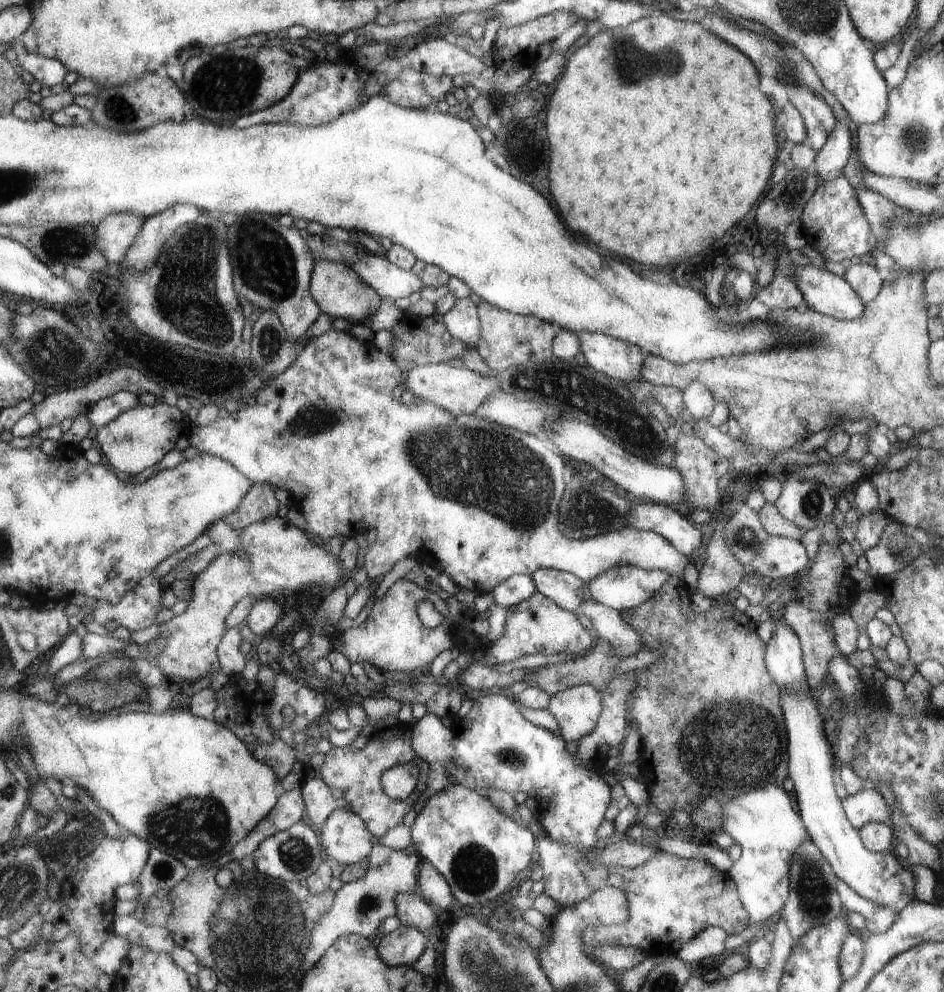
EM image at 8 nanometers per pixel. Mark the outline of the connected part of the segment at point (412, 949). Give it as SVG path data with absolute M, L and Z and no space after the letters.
M400 924L394 931L382 936L378 944L380 957L392 967L412 966L429 948L430 943L427 937L427 933L421 929Z

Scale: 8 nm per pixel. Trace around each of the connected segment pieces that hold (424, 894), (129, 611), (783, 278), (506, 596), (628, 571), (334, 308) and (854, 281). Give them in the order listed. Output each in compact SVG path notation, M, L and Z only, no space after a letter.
M424 861L420 866L416 893L437 910L447 910L456 899L445 875L441 874L433 864Z
M155 574L145 577L132 591L129 591L121 602L110 603L106 600L96 600L95 620L105 626L107 622L115 620L119 625L129 628L131 632L143 630L155 624L161 592L167 586L161 586Z
M787 253L778 255L775 258L773 280L767 288L761 290L761 294L757 298L771 311L777 309L784 312L795 309L799 303L802 303L802 294L790 279L792 277L791 265L793 264L791 264Z
M523 573L505 578L504 581L490 590L493 602L505 608L520 603L535 591L530 575Z
M617 565L585 584L585 597L618 613L647 600L670 576L662 570L646 571Z
M325 259L316 261L311 279L311 292L323 313L334 318L350 320L353 324L363 323L373 316L384 301L384 298L351 267Z
M853 261L845 269L842 277L863 304L875 298L882 283L875 267L869 265L869 263L863 264L857 261Z

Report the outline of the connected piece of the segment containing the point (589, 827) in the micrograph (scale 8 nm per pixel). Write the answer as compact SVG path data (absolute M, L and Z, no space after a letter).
M505 689L505 693L494 694L487 693L485 696L477 697L473 700L473 705L467 715L462 718L455 718L453 726L447 728L443 726L441 722L441 717L433 713L426 713L421 717L417 722L415 722L412 727L412 743L417 751L418 756L428 762L429 772L428 772L428 781L426 782L426 789L422 794L421 798L416 802L413 809L421 812L424 806L428 803L428 800L436 795L438 792L444 791L444 788L447 788L449 785L463 785L469 788L488 788L493 787L494 789L501 789L505 792L508 792L510 795L515 794L516 792L523 792L527 794L529 790L533 790L535 793L536 803L537 803L537 814L539 815L540 821L538 829L541 831L541 834L545 834L547 838L558 843L566 843L567 845L573 845L574 847L583 847L584 849L589 849L595 845L596 841L596 830L600 825L600 822L603 820L603 813L611 800L610 787L605 783L605 780L601 777L604 773L603 770L585 768L574 756L572 753L567 752L565 749L566 740L559 734L553 734L549 732L546 728L539 728L538 726L533 726L530 722L527 722L523 718L519 711L516 709L516 704L513 703L513 697Z

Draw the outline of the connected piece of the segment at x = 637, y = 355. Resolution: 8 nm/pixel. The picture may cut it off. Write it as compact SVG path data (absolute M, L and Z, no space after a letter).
M581 332L578 334L579 350L585 358L585 365L595 372L604 374L607 378L619 381L622 384L639 379L639 371L644 361L643 351L630 342L617 338L597 334L597 332Z

